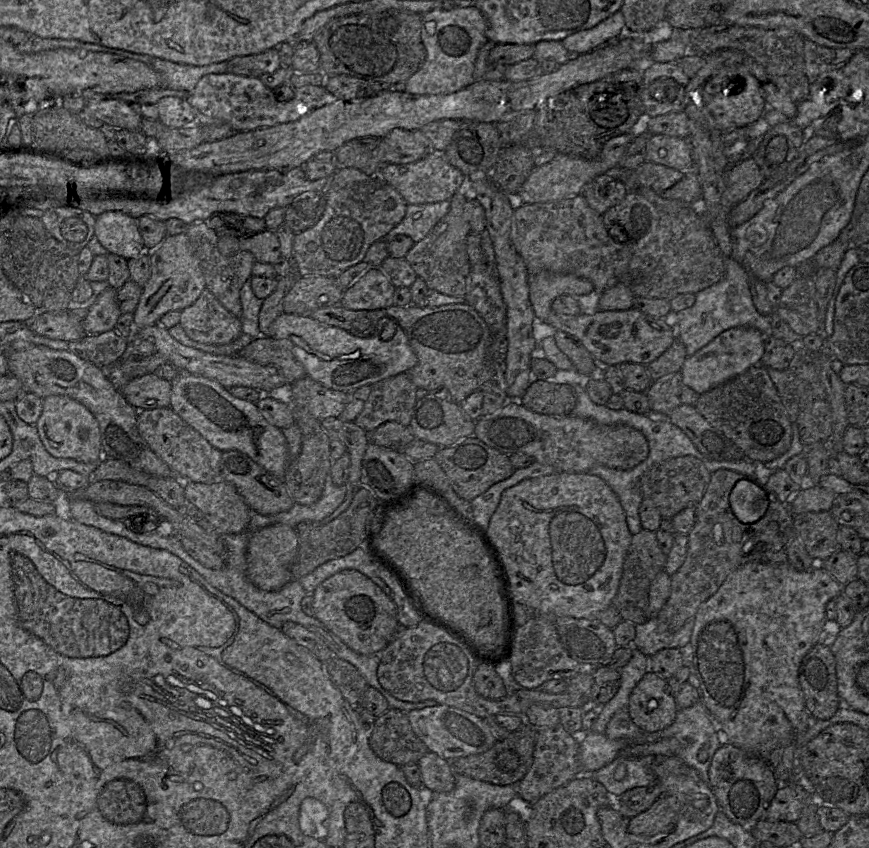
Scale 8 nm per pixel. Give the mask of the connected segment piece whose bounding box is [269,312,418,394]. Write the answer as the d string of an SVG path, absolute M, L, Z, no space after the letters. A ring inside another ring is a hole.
M282 312L270 326L269 337L284 344L303 365L306 375L324 387L351 394L362 386L372 386L389 377L411 370L418 362L409 339L398 323L382 317L369 337L357 337L346 330L321 323L311 316ZM385 325L391 326L392 337L387 341L380 334Z

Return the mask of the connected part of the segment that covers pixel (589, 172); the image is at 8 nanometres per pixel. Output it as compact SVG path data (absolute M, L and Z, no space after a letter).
M624 133L606 141L596 158L584 159L581 157L558 153L547 164L534 167L516 194L517 204L547 203L565 200L577 194L581 194L585 185L596 177L605 174L608 170L619 165L627 147L634 138L634 133Z

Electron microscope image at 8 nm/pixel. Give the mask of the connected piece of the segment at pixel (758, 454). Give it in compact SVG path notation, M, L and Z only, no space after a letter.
M760 364L701 394L694 406L713 427L739 447L750 461L769 462L786 453L791 446L791 422L767 368Z

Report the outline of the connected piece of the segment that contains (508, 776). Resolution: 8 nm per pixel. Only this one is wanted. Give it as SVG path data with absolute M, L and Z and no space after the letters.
M526 722L506 738L497 740L487 751L450 762L456 774L500 786L513 785L526 775L533 763L537 734L538 729Z

